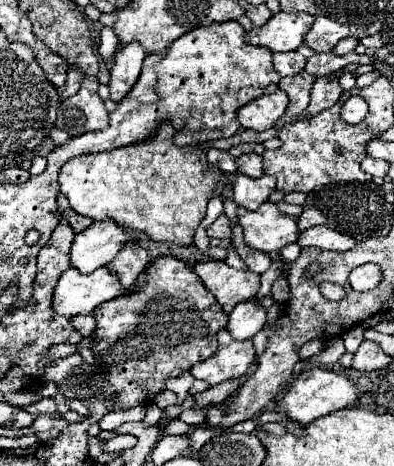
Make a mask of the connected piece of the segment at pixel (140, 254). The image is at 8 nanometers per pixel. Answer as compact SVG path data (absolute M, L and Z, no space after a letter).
M125 243L125 247L117 253L117 257L105 263L105 267L119 277L125 289L129 289L137 281L139 273L145 271L147 261L149 261L149 255L143 247L139 247L137 243Z

